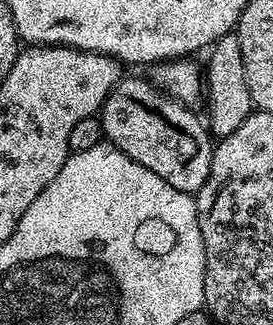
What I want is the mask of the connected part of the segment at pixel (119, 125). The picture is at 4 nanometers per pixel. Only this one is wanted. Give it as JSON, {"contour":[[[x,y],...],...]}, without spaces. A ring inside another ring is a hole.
{"contour":[[[125,75],[101,104],[99,116],[108,144],[135,159],[135,163],[143,163],[147,171],[155,171],[159,179],[167,179],[175,191],[196,195],[207,183],[215,141],[206,122],[193,112],[190,106],[161,92],[152,80]]]}

